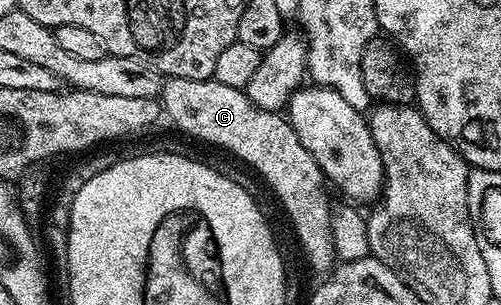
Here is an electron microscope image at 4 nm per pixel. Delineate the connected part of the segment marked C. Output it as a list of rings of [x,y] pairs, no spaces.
[[[176,76],[164,79],[161,108],[165,116],[168,116],[185,135],[223,148],[247,165],[253,166],[263,176],[281,202],[301,248],[315,271],[325,274],[336,265],[337,257],[332,242],[333,206],[329,204],[325,192],[326,177],[317,166],[316,159],[297,138],[296,131],[293,130],[290,121],[282,113],[261,110],[252,103],[244,89],[227,86],[225,83],[217,82],[214,78],[194,80],[193,78],[177,78]]]

